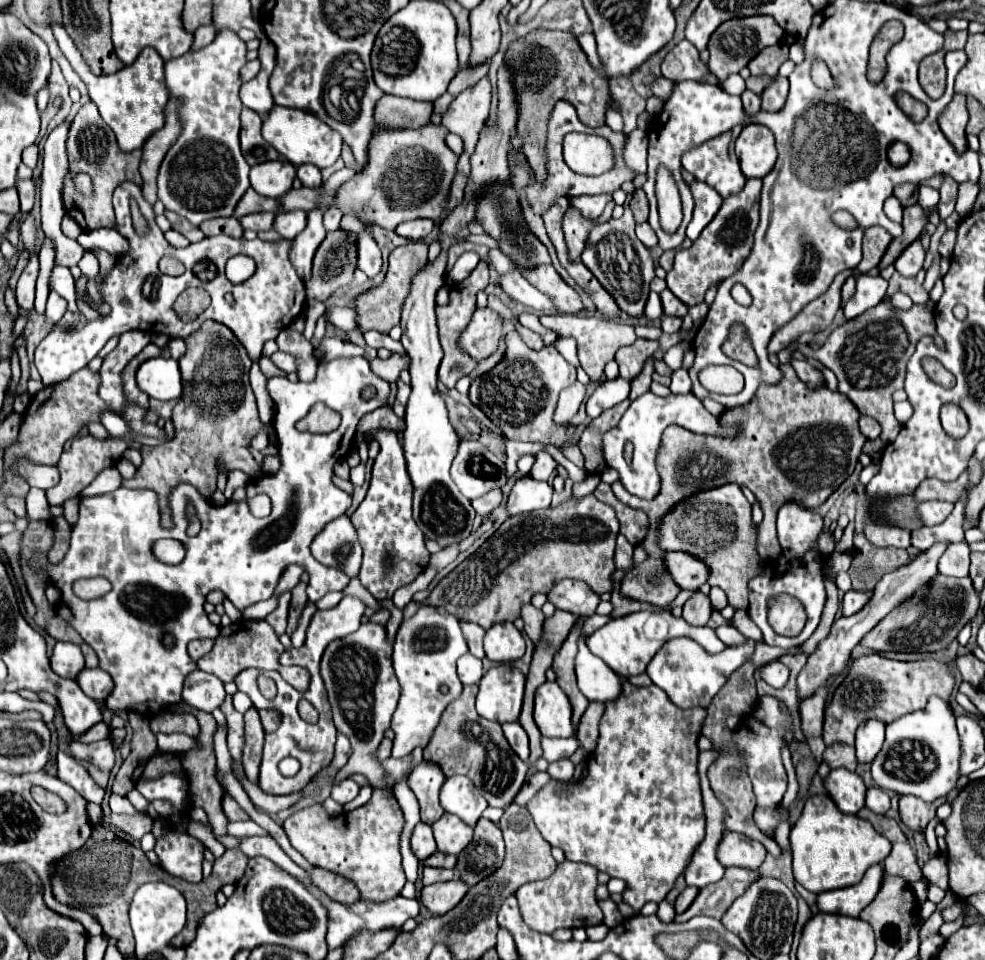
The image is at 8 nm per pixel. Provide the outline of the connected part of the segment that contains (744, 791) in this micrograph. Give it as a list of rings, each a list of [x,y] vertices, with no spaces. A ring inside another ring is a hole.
[[[722,752],[722,754],[712,762],[712,766],[708,768],[710,786],[712,786],[714,794],[718,796],[718,800],[720,800],[720,802],[724,804],[724,808],[726,808],[726,818],[724,818],[726,830],[742,832],[744,836],[750,836],[752,840],[758,840],[758,842],[768,850],[768,854],[772,854],[774,858],[780,858],[782,850],[780,850],[780,846],[776,844],[776,840],[774,840],[774,838],[770,838],[770,836],[766,836],[764,832],[760,832],[760,830],[756,828],[754,820],[752,820],[752,810],[754,810],[754,790],[752,790],[752,782],[750,782],[750,778],[748,778],[746,768],[742,770],[742,776],[740,776],[738,780],[732,780],[732,778],[728,778],[728,776],[726,776],[726,770],[728,770],[730,766],[736,766],[736,764],[738,764],[738,758],[740,758],[740,754],[738,754],[738,752],[734,752],[734,754]]]

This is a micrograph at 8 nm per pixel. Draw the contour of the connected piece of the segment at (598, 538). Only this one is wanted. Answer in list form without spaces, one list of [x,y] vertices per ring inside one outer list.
[[[594,494],[584,498],[568,496],[562,504],[554,508],[546,508],[542,512],[526,512],[518,516],[510,516],[496,532],[490,536],[470,558],[458,564],[424,600],[424,604],[440,606],[458,620],[476,622],[484,630],[494,626],[496,622],[514,622],[520,616],[522,604],[526,604],[534,592],[548,592],[556,580],[576,578],[586,582],[596,594],[604,594],[612,590],[610,576],[614,572],[614,548],[618,536],[618,518],[614,508],[600,502]]]

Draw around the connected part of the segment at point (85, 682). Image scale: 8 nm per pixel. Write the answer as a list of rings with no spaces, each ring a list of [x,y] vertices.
[[[84,668],[78,674],[76,682],[80,684],[82,692],[86,696],[90,696],[92,700],[96,700],[96,702],[104,702],[110,696],[112,688],[114,688],[110,674],[104,672],[102,668]]]

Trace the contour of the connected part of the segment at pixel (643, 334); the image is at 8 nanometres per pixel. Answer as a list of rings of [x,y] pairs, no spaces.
[[[652,325],[636,326],[635,332],[638,338],[644,338],[649,340],[658,340],[663,334],[660,327],[655,327]]]

